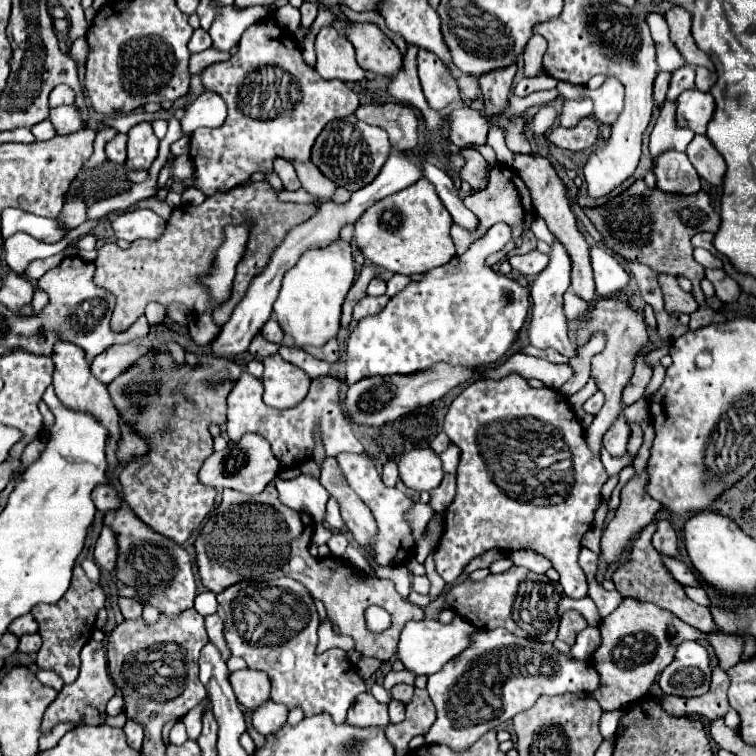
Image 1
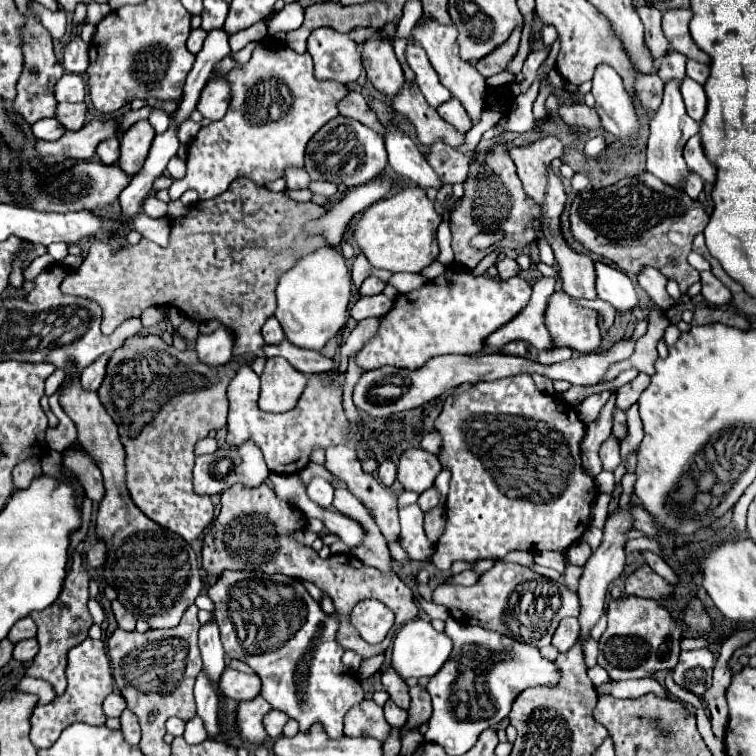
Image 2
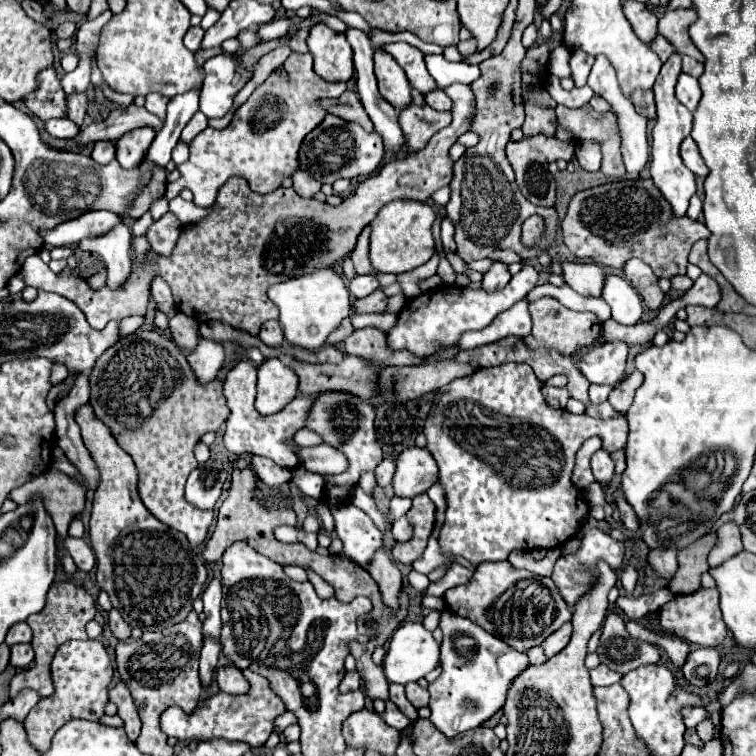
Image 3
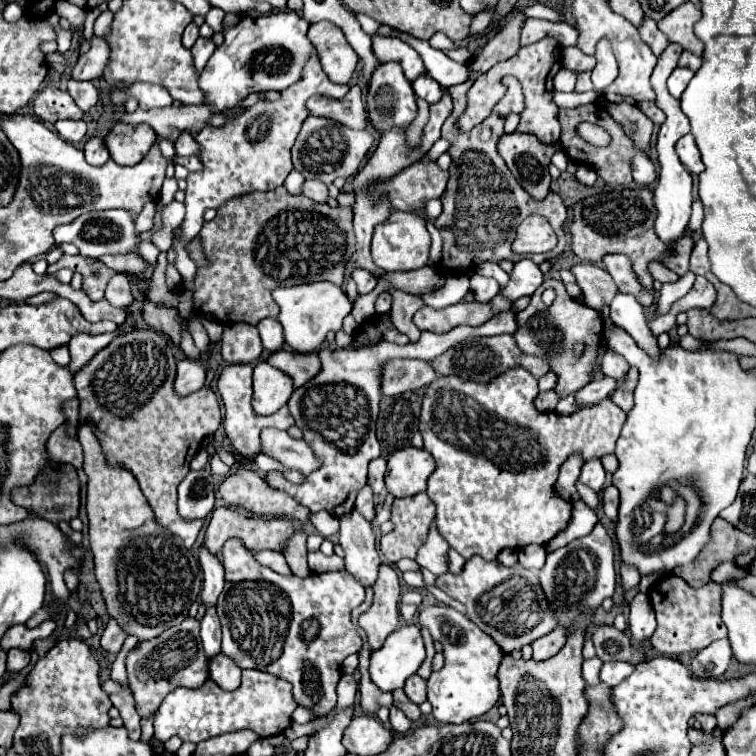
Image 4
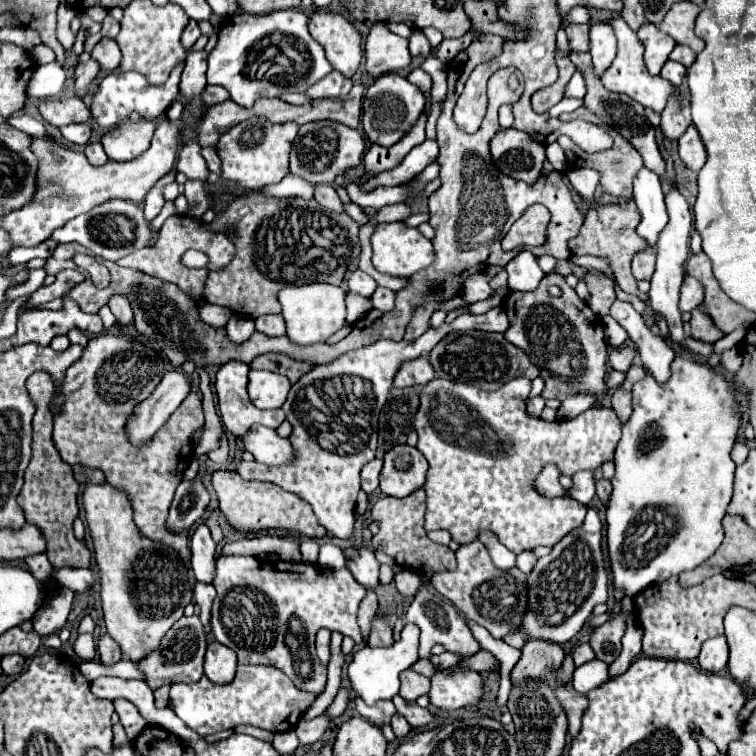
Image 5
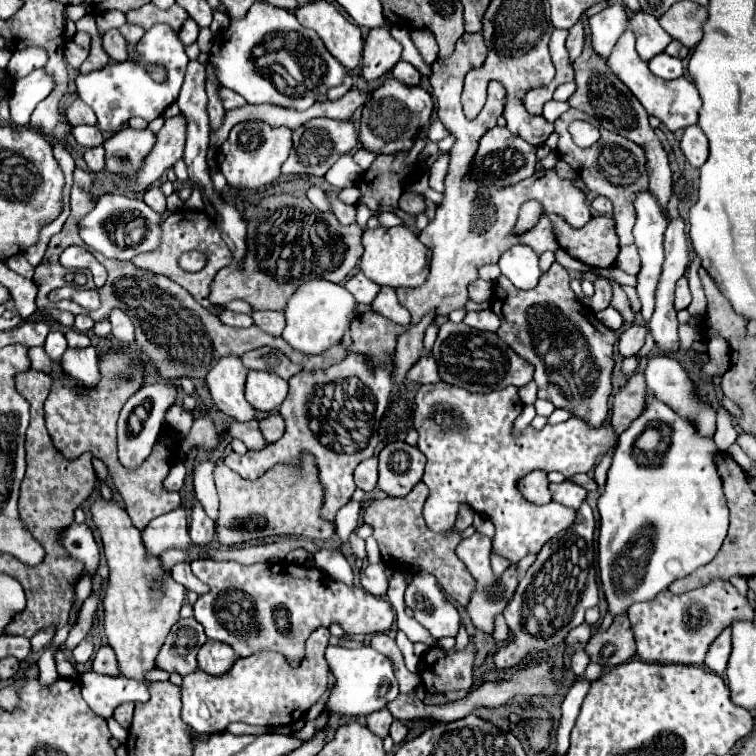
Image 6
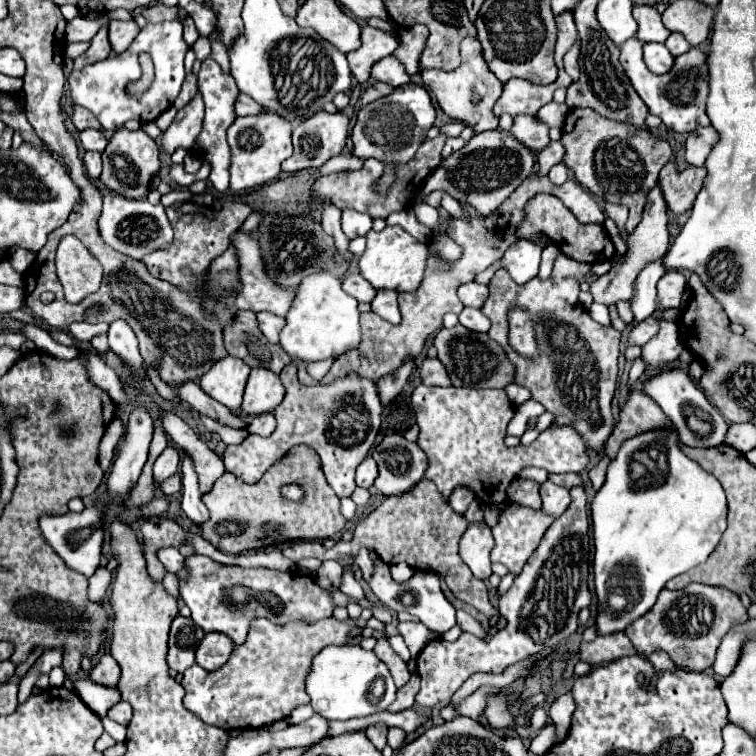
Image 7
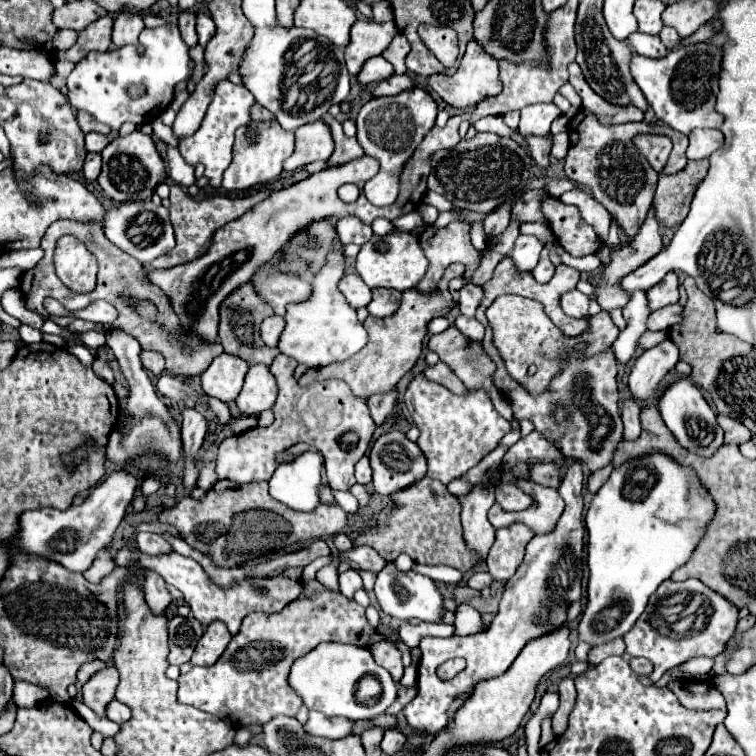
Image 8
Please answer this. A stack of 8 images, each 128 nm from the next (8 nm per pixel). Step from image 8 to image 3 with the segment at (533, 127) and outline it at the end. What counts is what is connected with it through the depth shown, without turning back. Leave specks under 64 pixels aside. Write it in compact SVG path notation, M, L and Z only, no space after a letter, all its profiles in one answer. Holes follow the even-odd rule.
M550 76L550 78L548 78L546 90L550 92L550 96L552 96L558 104L564 104L564 106L568 106L568 108L580 108L580 106L588 104L590 98L594 96L594 92L592 92L590 86L574 88L574 90L566 92L566 90L560 86L560 80L558 80L556 76Z

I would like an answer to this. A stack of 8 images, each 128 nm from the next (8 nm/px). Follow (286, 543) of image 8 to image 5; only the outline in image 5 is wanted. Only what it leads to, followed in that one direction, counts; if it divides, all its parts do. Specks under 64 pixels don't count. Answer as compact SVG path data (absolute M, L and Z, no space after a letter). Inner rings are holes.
M216 470L212 474L212 486L218 494L220 510L226 516L226 522L230 524L230 528L234 532L250 534L250 532L280 528L280 530L298 532L308 538L324 538L326 536L326 530L316 520L312 506L306 500L302 500L300 496L280 490L280 486L276 486L272 482L254 482L254 480L248 482L248 480L242 480L232 470Z

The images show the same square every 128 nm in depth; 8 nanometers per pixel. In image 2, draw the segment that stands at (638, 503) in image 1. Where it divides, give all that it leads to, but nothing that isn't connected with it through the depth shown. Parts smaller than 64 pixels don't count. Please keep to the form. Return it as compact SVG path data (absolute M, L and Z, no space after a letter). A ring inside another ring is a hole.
M618 510L614 512L608 520L606 520L606 526L604 526L604 538L602 538L602 544L600 548L588 558L588 562L584 564L582 568L582 578L580 578L580 586L578 586L578 598L580 598L580 616L578 616L578 622L580 622L580 636L588 636L592 626L598 622L598 618L604 614L606 610L606 590L608 586L622 574L624 570L624 532L632 528L632 520L630 520L630 514L624 512L624 510Z

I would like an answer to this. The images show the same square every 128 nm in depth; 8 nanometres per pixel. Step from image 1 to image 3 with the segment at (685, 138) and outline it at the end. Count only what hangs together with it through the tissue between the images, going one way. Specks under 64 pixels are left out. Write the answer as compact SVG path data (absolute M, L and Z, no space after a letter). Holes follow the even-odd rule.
M674 52L668 58L668 62L664 62L664 66L662 66L658 78L656 78L656 84L654 84L658 118L656 118L656 126L652 130L650 174L652 174L652 180L654 180L656 188L664 194L666 202L670 204L672 218L682 218L686 214L686 210L688 210L690 198L696 194L694 174L682 164L682 158L678 156L680 142L690 134L690 126L692 126L692 114L688 112L686 106L676 102L676 96L674 96L674 86L676 86L676 78L680 74L680 66L682 66L682 56L678 52Z

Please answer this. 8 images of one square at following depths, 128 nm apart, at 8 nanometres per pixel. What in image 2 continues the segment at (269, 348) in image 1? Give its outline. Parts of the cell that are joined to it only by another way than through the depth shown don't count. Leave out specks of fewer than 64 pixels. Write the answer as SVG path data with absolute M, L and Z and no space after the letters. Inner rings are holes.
M236 178L236 180L230 184L230 188L228 188L226 192L218 194L218 196L212 198L212 200L200 200L200 202L196 202L194 206L190 206L190 210L186 212L184 218L174 220L174 222L172 222L170 244L168 244L166 248L160 248L160 246L156 246L154 242L150 242L150 240L146 240L146 238L142 238L136 246L122 246L120 250L118 250L118 248L112 248L112 246L106 244L106 242L94 242L94 244L90 246L88 256L84 258L82 266L80 266L78 270L72 270L72 272L68 272L68 274L64 276L64 280L62 280L62 284L60 284L60 290L64 290L64 294L70 294L70 296L80 296L80 298L94 300L94 302L102 308L102 324L100 324L100 328L102 328L104 334L110 334L116 326L120 326L120 322L124 322L124 320L128 320L128 318L140 316L140 314L142 314L146 308L150 308L150 306L164 306L164 304L168 304L168 306L178 308L186 318L192 318L192 320L196 320L196 322L202 322L202 320L218 320L218 322L222 322L224 326L228 326L228 328L232 328L232 330L236 332L238 344L240 344L240 354L252 352L252 354L256 354L256 356L264 356L264 354L260 354L260 350L262 350L262 346L264 346L264 340L262 340L260 330L262 330L266 318L274 316L274 310L276 310L276 296L274 296L274 290L276 290L278 278L280 278L284 272L288 272L288 270L290 270L300 258L304 258L306 254L310 254L310 252L314 252L314 250L318 250L318 248L330 246L328 240L322 238L322 234L308 234L308 232L304 230L304 226L306 226L308 222L318 220L318 218L324 216L324 214L326 214L326 208L324 208L324 206L318 206L318 204L314 204L314 202L296 202L296 200L292 200L286 192L272 192L272 190L268 190L268 188L256 186L254 182L248 182L248 178Z

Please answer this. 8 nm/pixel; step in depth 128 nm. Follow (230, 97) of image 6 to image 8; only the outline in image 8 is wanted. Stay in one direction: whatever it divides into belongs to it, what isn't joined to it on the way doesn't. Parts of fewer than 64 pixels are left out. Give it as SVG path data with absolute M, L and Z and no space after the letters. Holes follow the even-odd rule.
M256 104L256 106L252 106L252 120L256 120L256 122L270 122L270 120L274 120L274 114L268 108Z

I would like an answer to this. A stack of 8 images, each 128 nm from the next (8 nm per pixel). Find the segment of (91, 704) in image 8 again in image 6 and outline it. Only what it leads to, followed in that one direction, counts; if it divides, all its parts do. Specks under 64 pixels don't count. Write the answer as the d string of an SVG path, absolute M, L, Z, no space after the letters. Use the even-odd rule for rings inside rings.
M102 644L102 648L96 652L94 660L92 660L92 670L98 674L106 674L106 676L118 676L118 662L116 662L116 654L108 644Z

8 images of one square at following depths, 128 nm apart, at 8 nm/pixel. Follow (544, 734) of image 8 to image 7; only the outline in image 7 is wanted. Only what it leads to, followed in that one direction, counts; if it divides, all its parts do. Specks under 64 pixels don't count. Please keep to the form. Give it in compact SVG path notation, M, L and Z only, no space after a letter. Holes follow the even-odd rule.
M564 694L560 696L552 706L550 706L550 718L554 720L556 724L556 734L558 734L558 740L560 742L566 734L568 734L568 728L570 728L570 718L572 718L572 712L574 712L574 698L572 694Z

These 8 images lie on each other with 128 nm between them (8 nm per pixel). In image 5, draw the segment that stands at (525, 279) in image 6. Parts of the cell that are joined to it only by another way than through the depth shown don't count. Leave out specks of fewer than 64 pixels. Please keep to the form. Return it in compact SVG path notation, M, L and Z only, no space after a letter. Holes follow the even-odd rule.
M522 250L516 254L516 258L512 258L506 266L508 270L508 286L512 290L520 290L520 292L528 292L528 290L536 290L536 286L540 284L544 272L538 266L536 256L530 250Z

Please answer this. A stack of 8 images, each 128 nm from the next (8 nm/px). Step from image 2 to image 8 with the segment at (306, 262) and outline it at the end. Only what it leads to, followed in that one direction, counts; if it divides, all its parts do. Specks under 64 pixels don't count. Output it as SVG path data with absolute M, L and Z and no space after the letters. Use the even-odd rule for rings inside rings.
M340 244L334 252L330 252L328 260L328 266L324 266L324 270L320 270L320 274L312 280L312 298L308 302L286 306L286 328L278 342L278 350L282 354L308 368L320 368L332 362L346 360L362 350L368 342L368 332L358 322L356 310L348 306L348 302L344 302L344 296L336 288L338 280L344 276L344 256Z

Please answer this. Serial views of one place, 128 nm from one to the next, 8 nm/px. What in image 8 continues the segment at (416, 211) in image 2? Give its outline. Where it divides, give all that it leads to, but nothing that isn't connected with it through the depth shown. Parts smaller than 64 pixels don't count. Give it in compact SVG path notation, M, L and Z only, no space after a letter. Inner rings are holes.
M392 232L388 236L372 236L358 252L356 258L356 270L358 276L370 286L370 288L394 288L398 292L404 292L408 288L414 288L426 274L428 258L424 256L418 238L408 232Z

